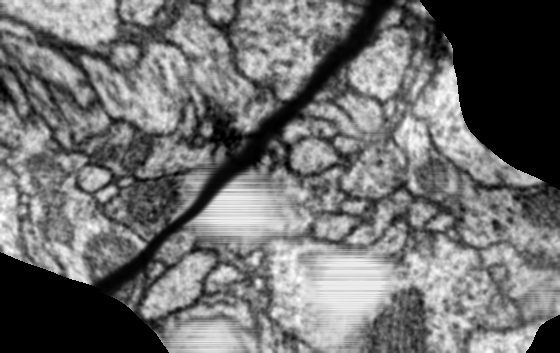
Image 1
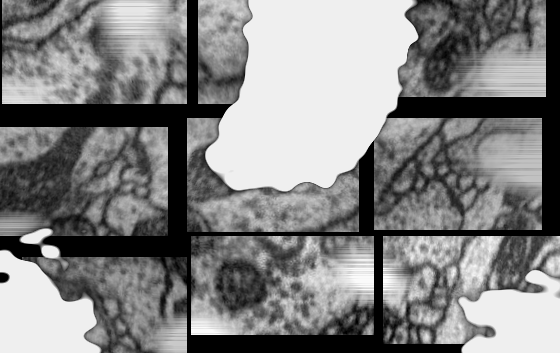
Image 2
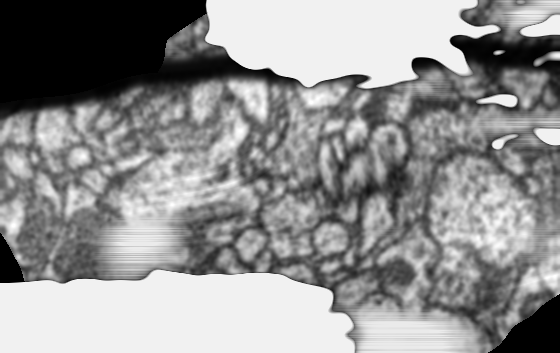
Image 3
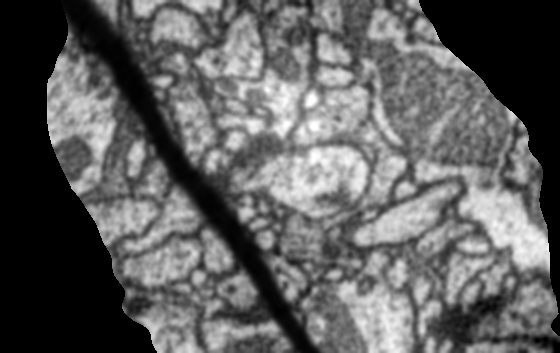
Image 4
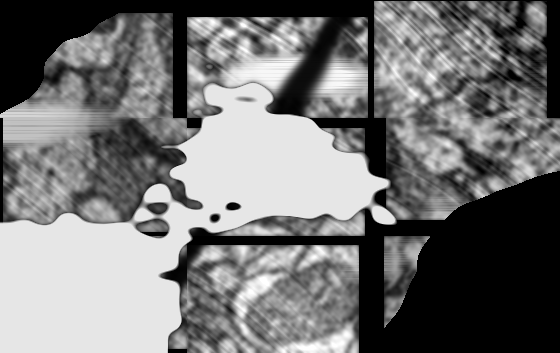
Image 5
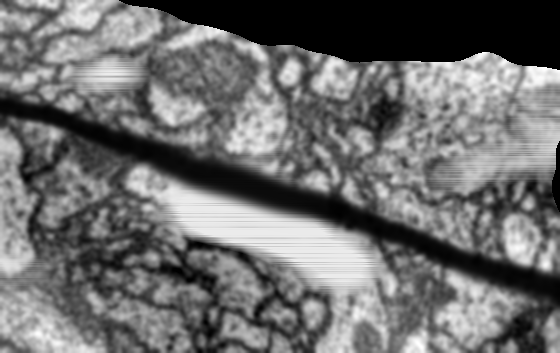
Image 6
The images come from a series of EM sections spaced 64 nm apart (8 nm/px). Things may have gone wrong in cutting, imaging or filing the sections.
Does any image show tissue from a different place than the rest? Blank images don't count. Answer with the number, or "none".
2

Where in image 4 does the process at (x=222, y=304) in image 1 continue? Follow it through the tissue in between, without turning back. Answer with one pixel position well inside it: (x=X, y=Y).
(x=430, y=245)

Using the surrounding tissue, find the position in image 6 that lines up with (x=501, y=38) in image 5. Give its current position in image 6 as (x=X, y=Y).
(x=485, y=227)

